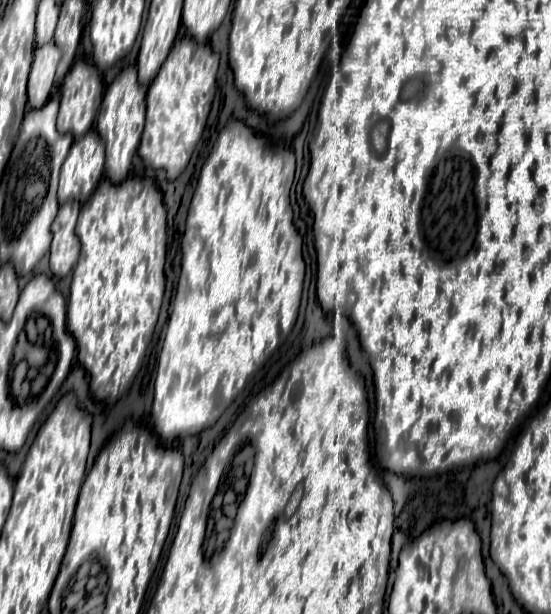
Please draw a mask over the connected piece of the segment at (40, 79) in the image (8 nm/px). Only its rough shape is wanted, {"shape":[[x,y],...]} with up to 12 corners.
{"shape":[[36,47],[28,105],[42,107],[54,89],[60,49]]}

